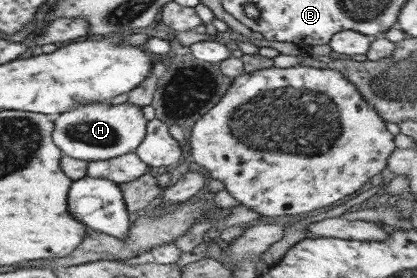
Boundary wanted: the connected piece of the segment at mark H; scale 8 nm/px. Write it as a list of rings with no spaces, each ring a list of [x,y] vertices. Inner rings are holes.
[[[104,102],[76,105],[52,117],[52,121],[54,130],[50,144],[55,146],[62,155],[86,163],[113,159],[135,152],[137,145],[145,137],[147,123],[140,107],[126,102],[117,105]]]

